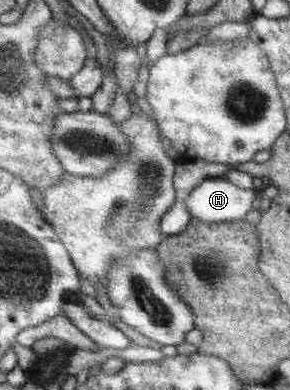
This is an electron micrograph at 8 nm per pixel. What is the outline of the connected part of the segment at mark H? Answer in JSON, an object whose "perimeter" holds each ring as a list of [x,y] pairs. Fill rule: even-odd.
{"perimeter":[[[217,177],[203,181],[185,201],[194,219],[229,222],[244,220],[255,210],[254,203],[260,197],[260,189],[243,188],[227,177]]]}

